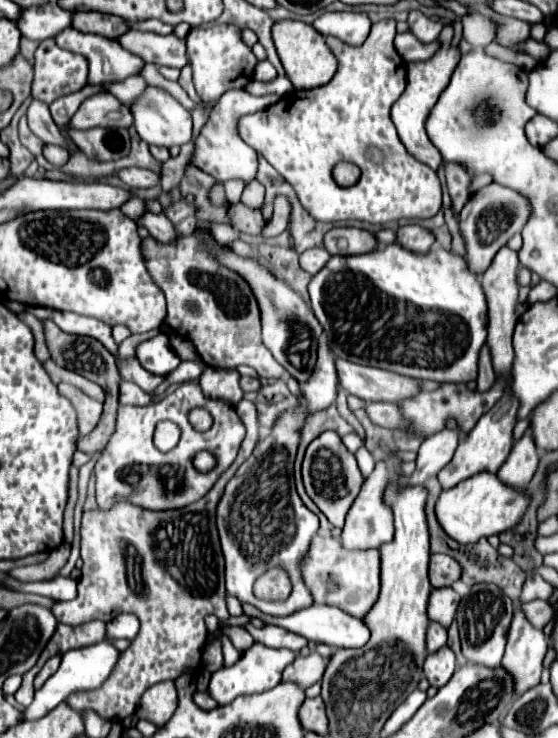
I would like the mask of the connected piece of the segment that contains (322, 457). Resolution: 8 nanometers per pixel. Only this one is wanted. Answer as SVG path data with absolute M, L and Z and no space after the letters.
M324 432L308 446L304 464L302 464L302 478L304 478L304 486L306 486L306 492L312 498L312 502L322 510L322 514L336 528L342 528L346 512L350 510L354 498L358 496L364 478L358 470L354 454L342 444L342 440L336 432Z

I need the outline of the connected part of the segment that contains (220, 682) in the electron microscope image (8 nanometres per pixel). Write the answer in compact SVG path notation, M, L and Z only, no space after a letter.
M254 644L254 646L250 646L248 650L242 652L242 656L240 656L240 660L236 664L222 666L218 672L212 674L208 692L218 702L218 706L224 706L224 704L230 704L236 696L258 694L258 692L270 690L280 682L282 670L294 658L296 658L296 652L292 652L292 650L272 650L272 648L264 646L264 644Z

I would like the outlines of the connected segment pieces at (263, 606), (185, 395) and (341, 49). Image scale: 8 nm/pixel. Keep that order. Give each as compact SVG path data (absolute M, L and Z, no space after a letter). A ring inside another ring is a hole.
M320 340L316 370L312 370L312 378L308 378L308 382L300 382L300 390L300 404L294 410L284 410L276 418L270 434L258 440L252 456L226 484L226 490L216 506L216 526L226 560L226 590L228 594L246 598L246 602L268 616L288 616L312 604L312 596L302 582L298 564L302 554L308 550L312 536L318 532L318 516L312 514L296 494L294 458L306 418L328 408L336 400L338 376L334 356L330 356L326 340ZM272 566L284 566L284 570L288 570L288 578L292 578L292 594L284 602L264 602L252 594L256 578Z
M198 382L180 384L172 394L162 396L162 400L148 406L120 406L116 416L116 430L108 440L96 462L96 500L100 508L110 508L118 500L128 500L148 510L170 510L182 508L190 502L200 500L218 480L218 476L234 462L240 442L244 440L244 424L240 422L236 410L228 402L204 398ZM190 408L206 408L214 424L206 432L196 432L186 414ZM170 420L182 430L182 438L170 452L160 452L154 446L154 430L158 422ZM200 452L212 452L216 466L210 472L198 472L194 468L194 456Z
M380 20L376 24L372 24L372 30L370 30L370 36L366 38L366 42L362 46L346 46L344 42L340 42L338 38L332 38L328 36L326 38L326 44L328 48L332 50L332 54L336 56L338 60L338 68L336 68L336 74L334 78L324 84L324 86L318 86L318 88L310 88L310 90L292 90L288 94L284 94L276 104L268 106L268 110L260 110L260 112L254 112L254 114L248 114L244 118L240 118L238 122L238 130L240 130L240 136L246 144L250 144L258 154L262 154L282 176L286 182L290 182L302 202L302 206L318 220L366 220L366 222L372 222L372 224L386 224L386 222L392 222L396 218L432 218L438 210L440 210L440 204L442 204L442 188L440 188L440 180L436 176L436 172L428 166L424 166L422 162L418 162L406 148L404 144L400 142L398 134L396 134L396 128L394 128L394 122L390 120L390 108L392 104L400 98L400 94L404 92L406 88L406 62L400 58L400 54L396 52L394 48L394 36L396 36L396 20ZM338 162L352 162L360 168L360 178L354 186L350 188L340 188L332 176L332 168L338 164Z

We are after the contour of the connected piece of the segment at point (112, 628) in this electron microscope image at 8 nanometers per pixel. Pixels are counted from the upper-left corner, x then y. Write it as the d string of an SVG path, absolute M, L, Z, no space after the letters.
M120 614L112 622L108 622L106 634L110 638L132 640L138 634L138 628L140 628L140 622L138 622L138 618L134 614Z

